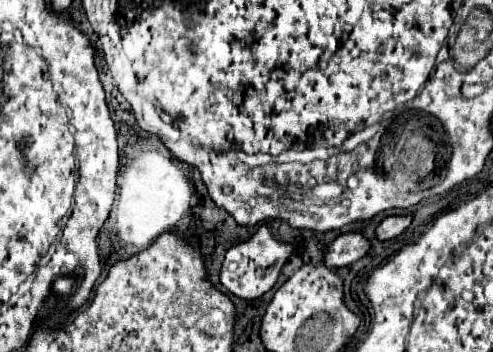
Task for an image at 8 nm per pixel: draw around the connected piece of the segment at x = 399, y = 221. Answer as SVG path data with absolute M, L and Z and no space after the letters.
M402 214L402 216L388 216L380 222L380 226L376 228L376 236L380 240L388 240L388 238L396 238L398 234L402 234L408 226L412 224L412 214Z

